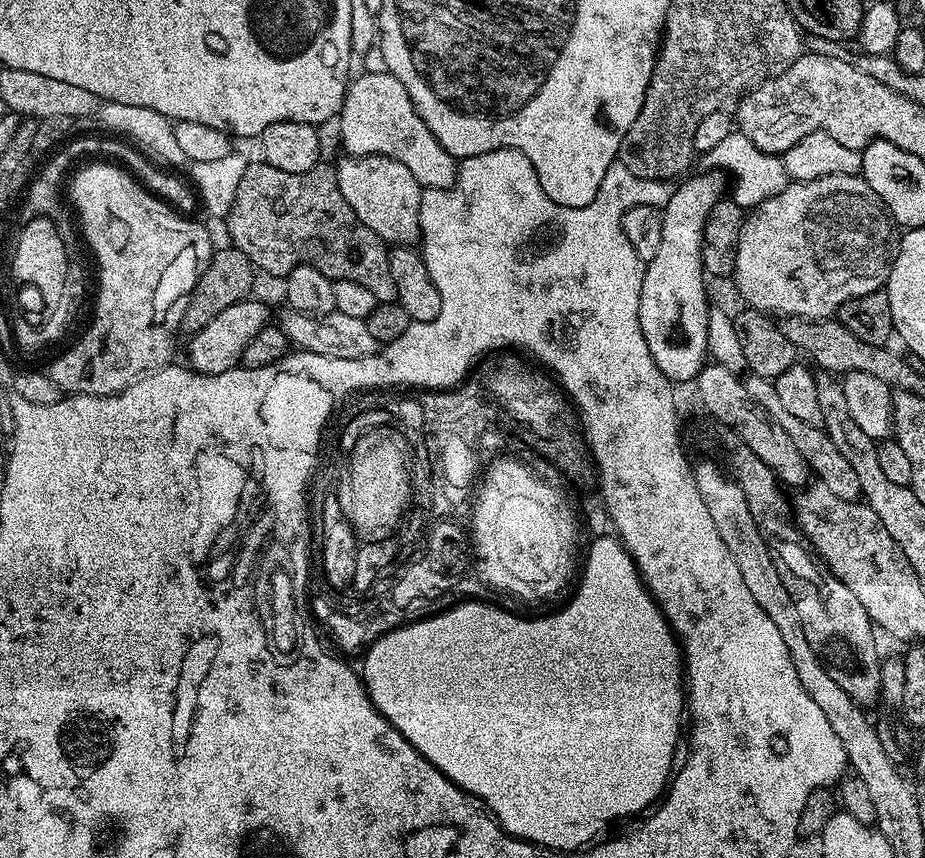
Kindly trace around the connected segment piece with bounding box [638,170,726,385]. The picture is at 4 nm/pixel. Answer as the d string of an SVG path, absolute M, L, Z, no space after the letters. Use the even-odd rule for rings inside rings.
M704 170L701 176L691 176L680 182L685 184L673 187L670 202L662 206L662 242L658 254L647 261L638 302L642 338L650 346L650 358L666 379L677 385L695 381L708 356L706 322L710 305L702 266L702 234L710 210L726 196L723 171Z

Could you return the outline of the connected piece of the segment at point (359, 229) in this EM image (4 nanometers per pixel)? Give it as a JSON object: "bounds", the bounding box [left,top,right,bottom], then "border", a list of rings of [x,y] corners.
{"bounds":[226,162,396,303],"border":[[[250,162],[246,166],[246,174],[242,174],[242,182],[238,182],[234,206],[226,217],[228,236],[232,239],[229,241],[238,250],[242,250],[242,254],[250,258],[253,269],[261,273],[269,272],[272,276],[284,278],[290,270],[294,270],[294,266],[309,264],[322,270],[322,274],[333,281],[359,282],[366,286],[366,290],[370,290],[370,294],[374,294],[379,303],[393,303],[396,291],[388,261],[389,245],[380,240],[374,230],[367,228],[356,217],[354,210],[350,210],[346,198],[342,198],[338,190],[335,171],[331,167],[324,167],[317,166],[303,174],[290,174],[263,162]]]}

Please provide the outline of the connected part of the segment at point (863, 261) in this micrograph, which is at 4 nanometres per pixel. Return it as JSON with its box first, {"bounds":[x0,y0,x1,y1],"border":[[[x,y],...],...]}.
{"bounds":[734,175,898,322],"border":[[[863,175],[859,176],[823,176],[817,180],[789,183],[788,187],[781,190],[777,196],[762,202],[757,208],[747,213],[744,225],[738,238],[736,247],[736,271],[734,279],[743,299],[755,311],[765,314],[777,314],[781,312],[784,318],[799,318],[813,322],[823,322],[835,317],[837,310],[850,298],[858,298],[862,294],[881,291],[887,285],[892,269],[892,257],[895,256],[898,247],[897,237],[892,237],[893,221],[890,219],[887,208],[874,194],[874,190],[864,181]]]}

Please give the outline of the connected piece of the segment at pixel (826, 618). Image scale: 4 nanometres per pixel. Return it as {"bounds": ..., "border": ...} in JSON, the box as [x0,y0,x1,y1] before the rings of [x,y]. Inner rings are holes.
{"bounds":[782,558,882,706],"border":[[[805,558],[800,570],[792,566],[786,568],[790,572],[782,574],[782,586],[786,586],[794,602],[794,610],[798,610],[798,618],[802,618],[802,630],[806,630],[806,642],[810,642],[814,654],[818,654],[818,658],[824,661],[824,668],[830,674],[830,678],[834,678],[834,682],[838,682],[838,686],[842,686],[842,690],[846,690],[846,694],[850,694],[850,698],[857,704],[868,706],[868,703],[875,696],[879,697],[882,692],[880,687],[882,659],[880,660],[879,654],[876,653],[875,634],[877,633],[874,631],[872,620],[866,614],[866,606],[862,606],[862,602],[854,598],[850,586],[846,586],[835,574],[828,571],[819,559]]]}

